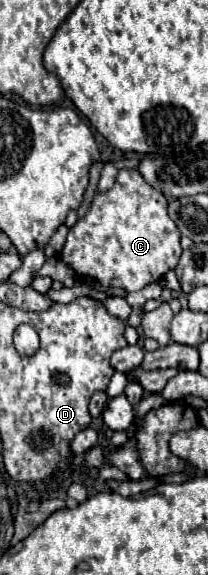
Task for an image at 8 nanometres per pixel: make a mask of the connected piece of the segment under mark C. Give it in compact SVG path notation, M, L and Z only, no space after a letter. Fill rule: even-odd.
M121 169L115 179L115 185L105 193L97 191L85 217L79 219L73 229L69 229L61 259L75 271L79 279L93 279L99 281L103 287L121 287L131 293L143 289L145 285L161 281L165 273L175 269L181 255L179 237L181 233L177 225L167 213L165 195L153 189L137 169Z

